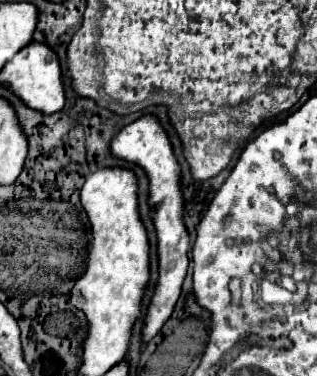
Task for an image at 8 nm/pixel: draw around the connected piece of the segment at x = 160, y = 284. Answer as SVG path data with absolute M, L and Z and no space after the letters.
M143 115L141 119L133 121L131 125L125 125L109 143L109 153L117 159L123 159L127 163L133 163L141 167L149 179L149 203L153 207L151 221L157 231L157 259L159 259L159 277L153 289L151 303L147 307L143 327L141 327L141 341L151 341L161 325L169 319L173 313L173 307L181 295L181 283L187 275L189 265L189 233L183 223L183 197L181 197L181 185L179 185L179 163L173 155L171 143L163 127L153 115Z

